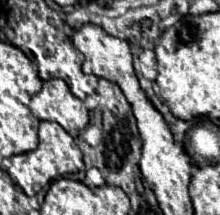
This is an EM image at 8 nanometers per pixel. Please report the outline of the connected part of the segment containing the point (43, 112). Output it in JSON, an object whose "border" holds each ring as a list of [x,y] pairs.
{"border":[[[62,79],[44,81],[40,93],[30,101],[30,111],[42,121],[60,123],[70,135],[76,135],[88,125],[88,109],[84,101],[74,97]]]}

